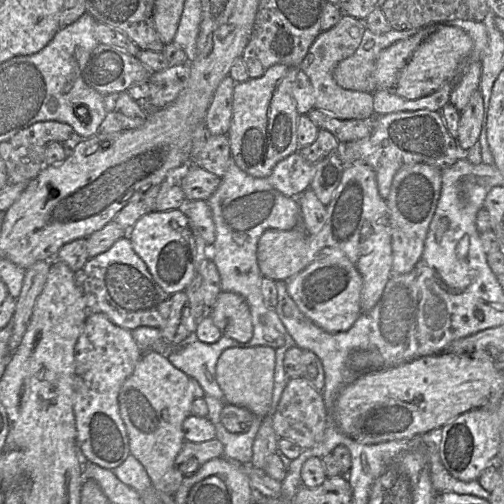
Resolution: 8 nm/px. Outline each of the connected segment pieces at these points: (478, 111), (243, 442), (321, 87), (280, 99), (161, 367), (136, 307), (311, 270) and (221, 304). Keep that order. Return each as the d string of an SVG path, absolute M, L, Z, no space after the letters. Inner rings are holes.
M477 90L472 94L466 107L460 112L457 142L464 151L468 151L478 142L483 115L483 96L480 90Z
M255 417L249 430L244 433L231 433L218 422L216 439L224 448L224 458L240 465L251 464L253 457L253 444L263 418Z
M343 15L334 27L320 32L312 43L299 68L306 73L311 81L315 99L314 108L341 120L366 119L374 114L373 93L344 89L337 84L333 77L333 70L337 64L352 56L360 46L362 35L366 29L366 20ZM353 26L360 29L360 35L356 38L353 38L349 33Z
M275 64L261 77L250 78L234 86L232 119L227 136L234 162L250 176L267 178L278 162L299 150L299 113L292 96L295 70L287 65Z
M153 350L143 353L132 374L122 384L118 394L118 406L127 430L130 454L144 466L152 485L158 484L173 467L185 442L182 424L191 415L195 399L190 377L172 365L166 355Z
M128 236L118 239L107 251L87 260L81 271L81 289L88 312L103 313L115 325L129 331L141 326L161 329L169 317L171 296L153 279L143 260L133 250Z
M325 247L301 272L286 280L287 292L299 310L328 333L350 329L361 314L363 280L348 257L340 250Z
M221 292L208 315L223 335L241 343L252 339L252 316L247 301L241 295Z

